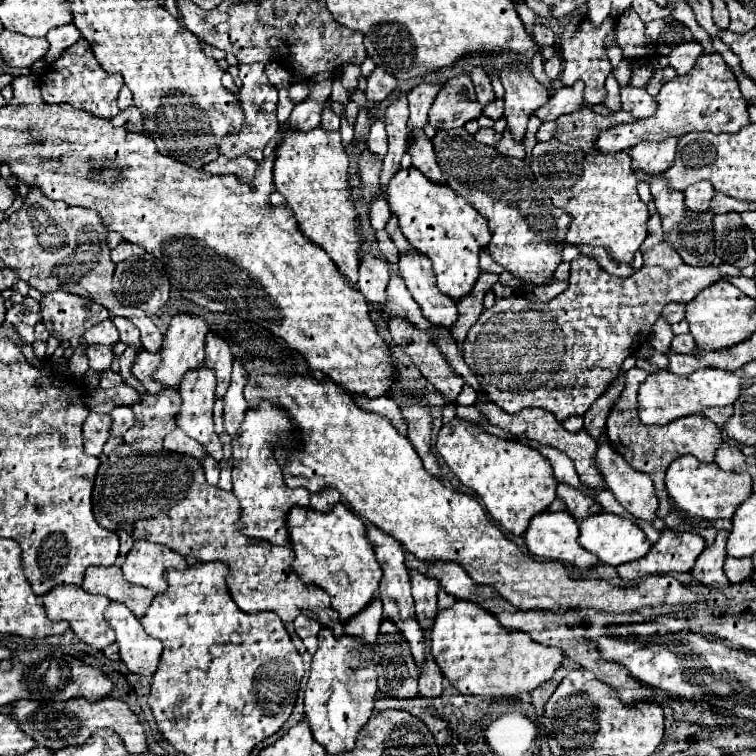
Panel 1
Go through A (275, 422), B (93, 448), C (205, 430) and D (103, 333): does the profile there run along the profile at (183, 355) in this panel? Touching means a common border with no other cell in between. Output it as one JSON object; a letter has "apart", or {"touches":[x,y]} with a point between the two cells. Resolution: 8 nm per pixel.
{"A":"apart","B":"apart","C":{"touches":[187,372]},"D":"apart"}

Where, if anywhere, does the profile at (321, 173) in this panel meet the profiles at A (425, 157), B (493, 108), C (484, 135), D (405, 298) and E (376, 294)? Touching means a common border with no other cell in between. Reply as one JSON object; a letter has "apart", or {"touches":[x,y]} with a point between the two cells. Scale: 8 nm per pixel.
{"A":"apart","B":"apart","C":"apart","D":"apart","E":{"touches":[358,265]}}

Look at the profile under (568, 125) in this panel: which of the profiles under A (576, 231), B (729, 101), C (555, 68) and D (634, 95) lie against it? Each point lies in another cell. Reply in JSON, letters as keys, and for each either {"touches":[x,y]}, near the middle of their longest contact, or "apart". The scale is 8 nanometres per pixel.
{"A":{"touches":[575,147]},"B":{"touches":[608,129]},"C":"apart","D":{"touches":[631,113]}}

